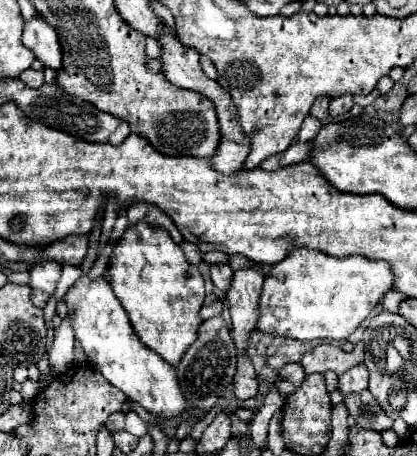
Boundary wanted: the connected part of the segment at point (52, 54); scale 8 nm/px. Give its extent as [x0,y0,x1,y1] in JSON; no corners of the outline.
[22,18,62,68]

